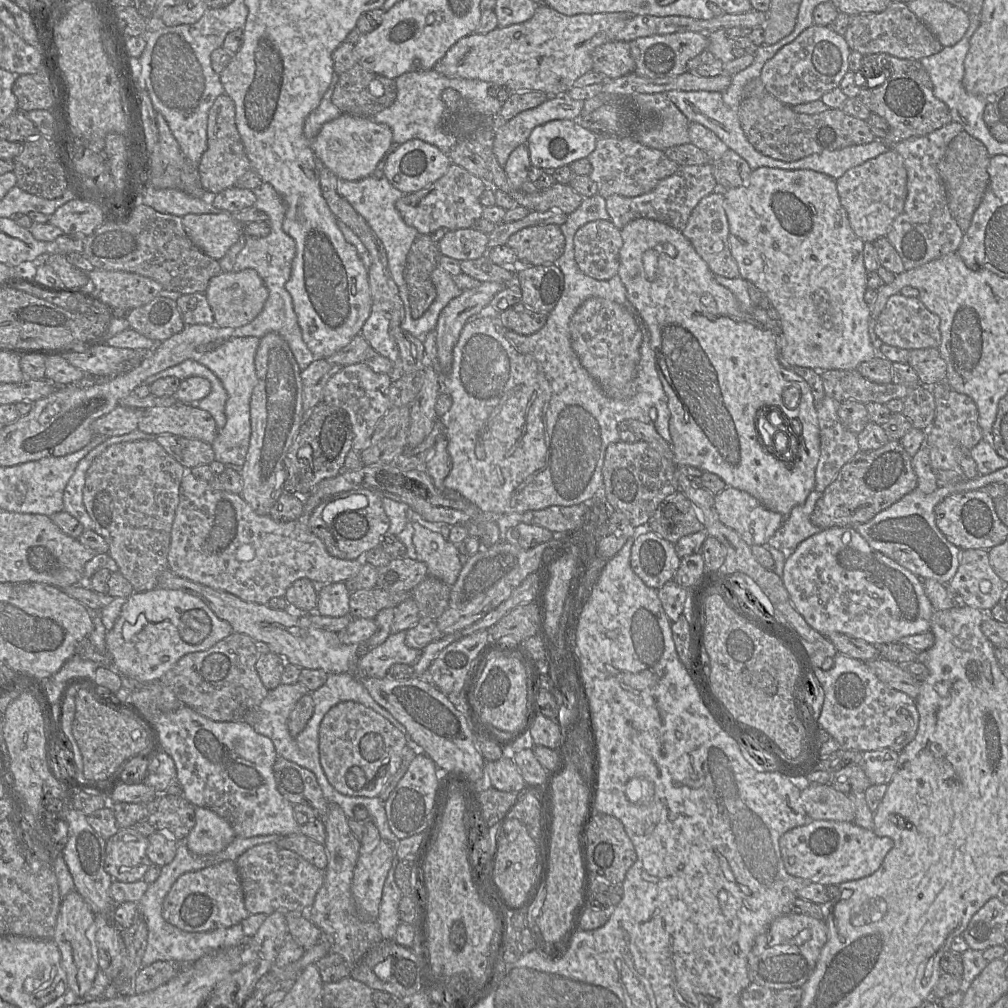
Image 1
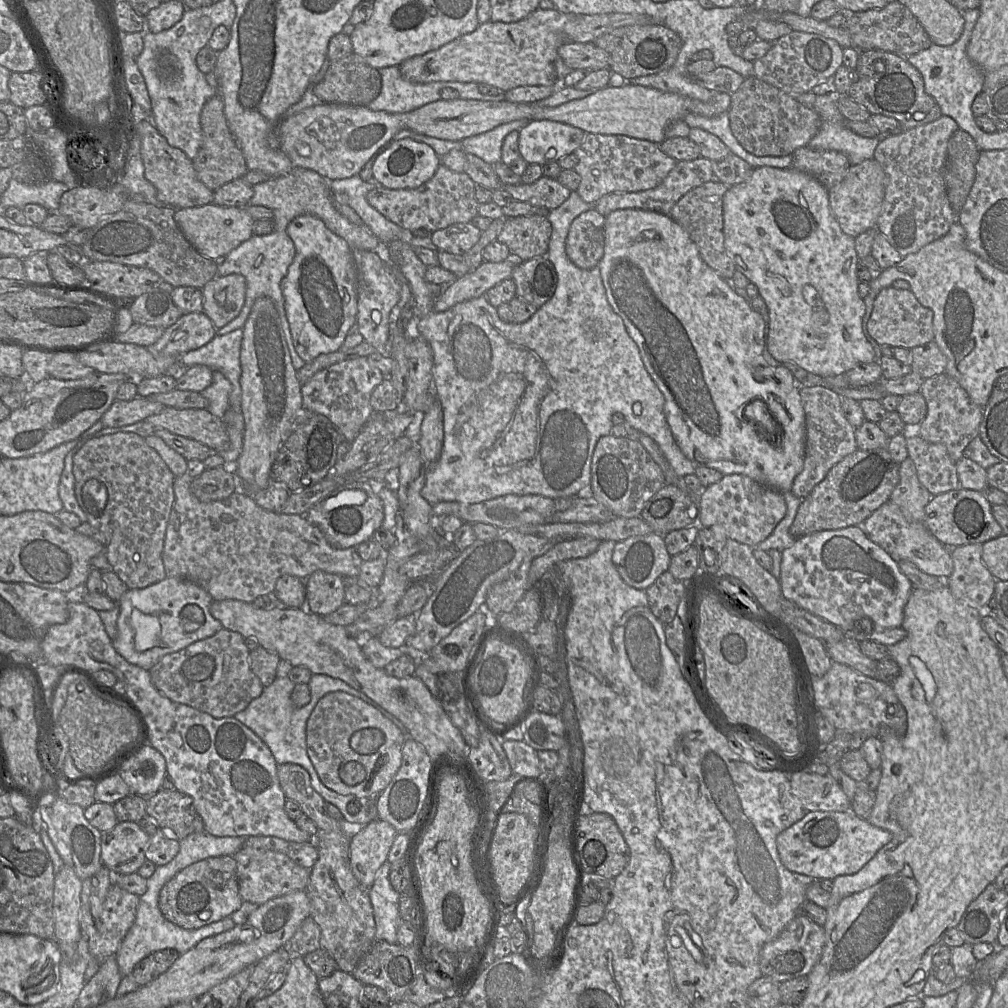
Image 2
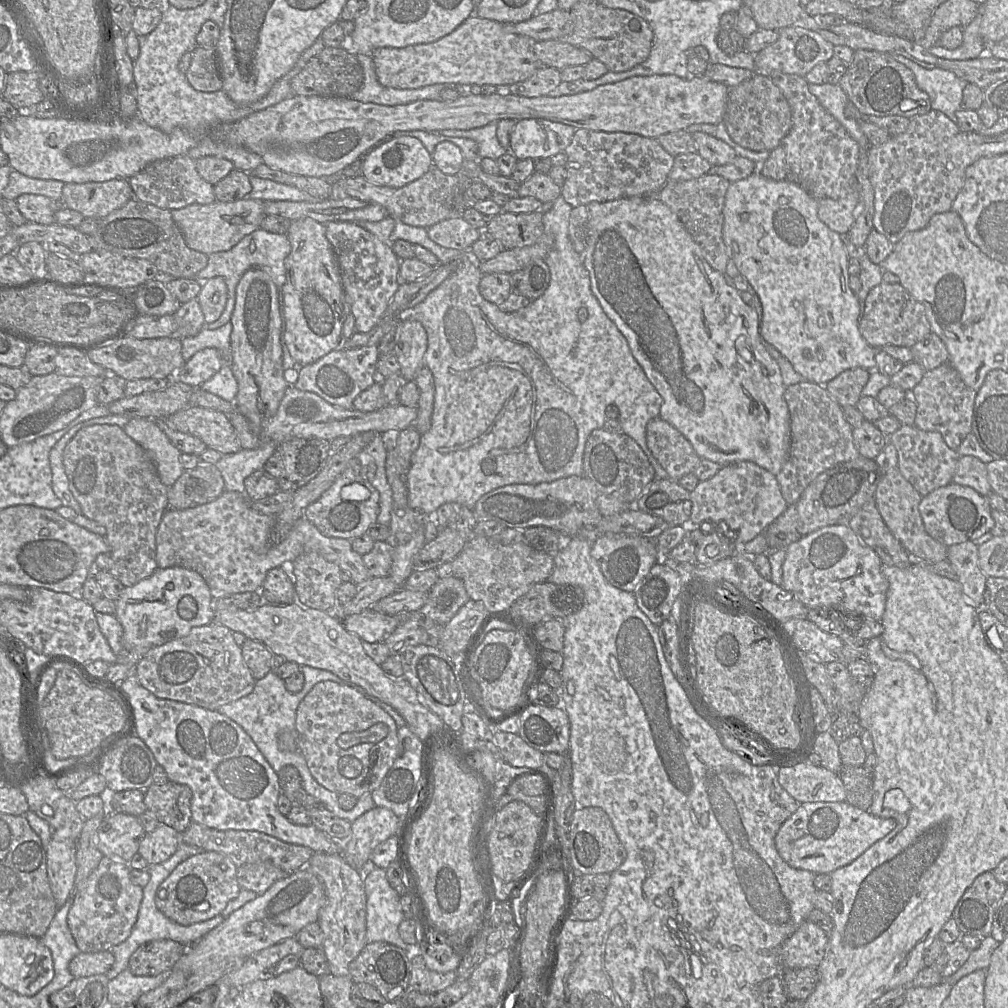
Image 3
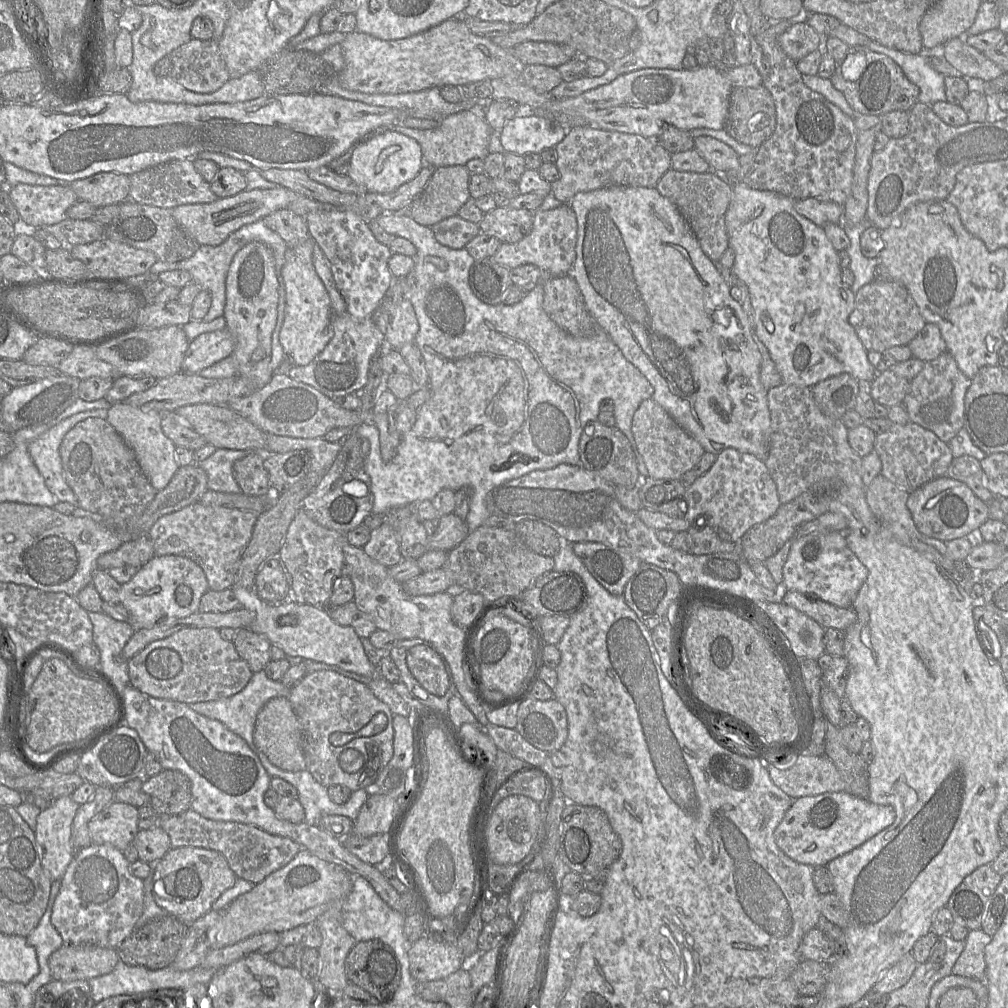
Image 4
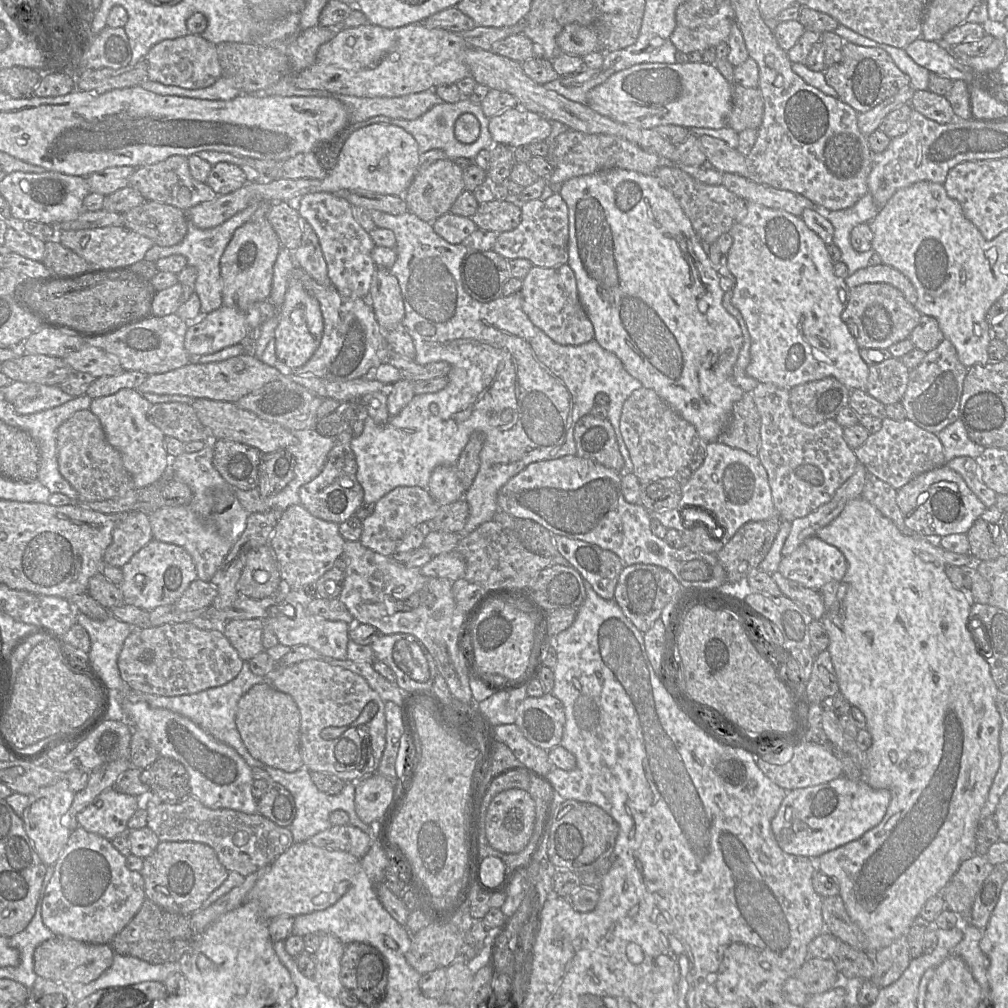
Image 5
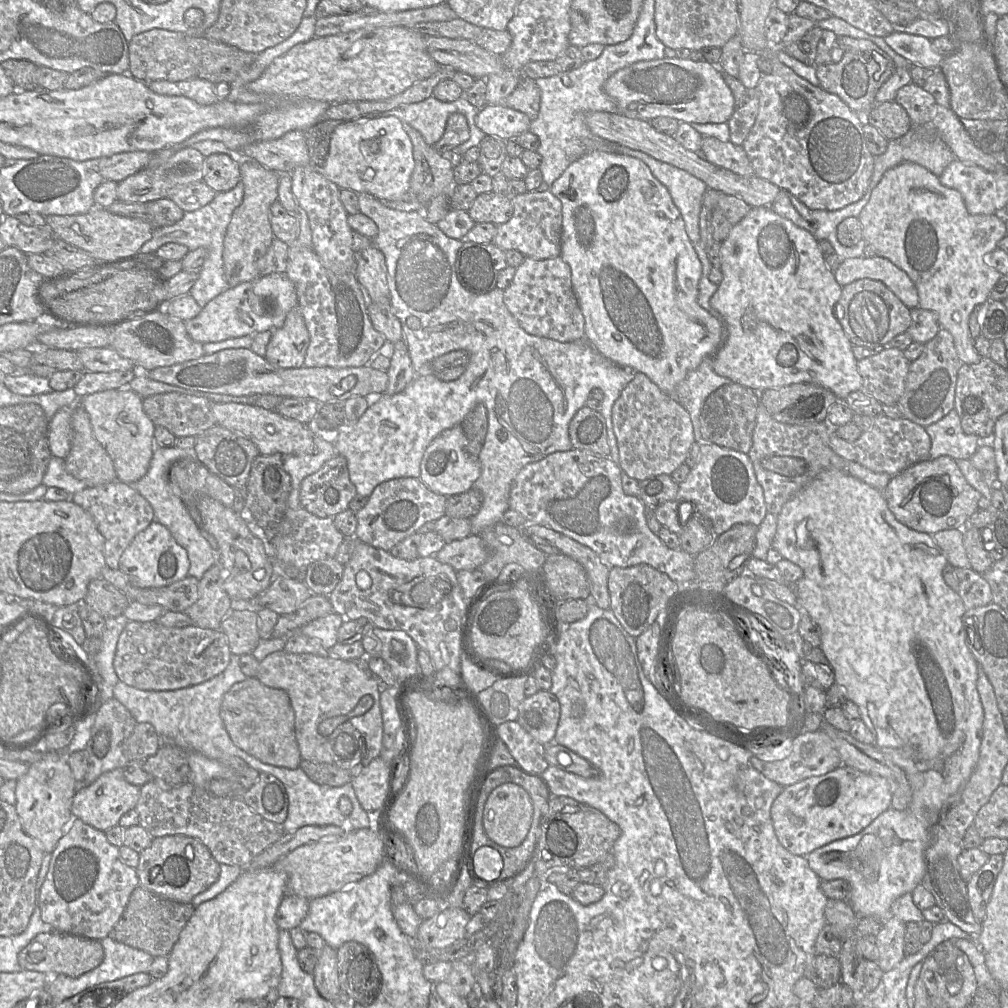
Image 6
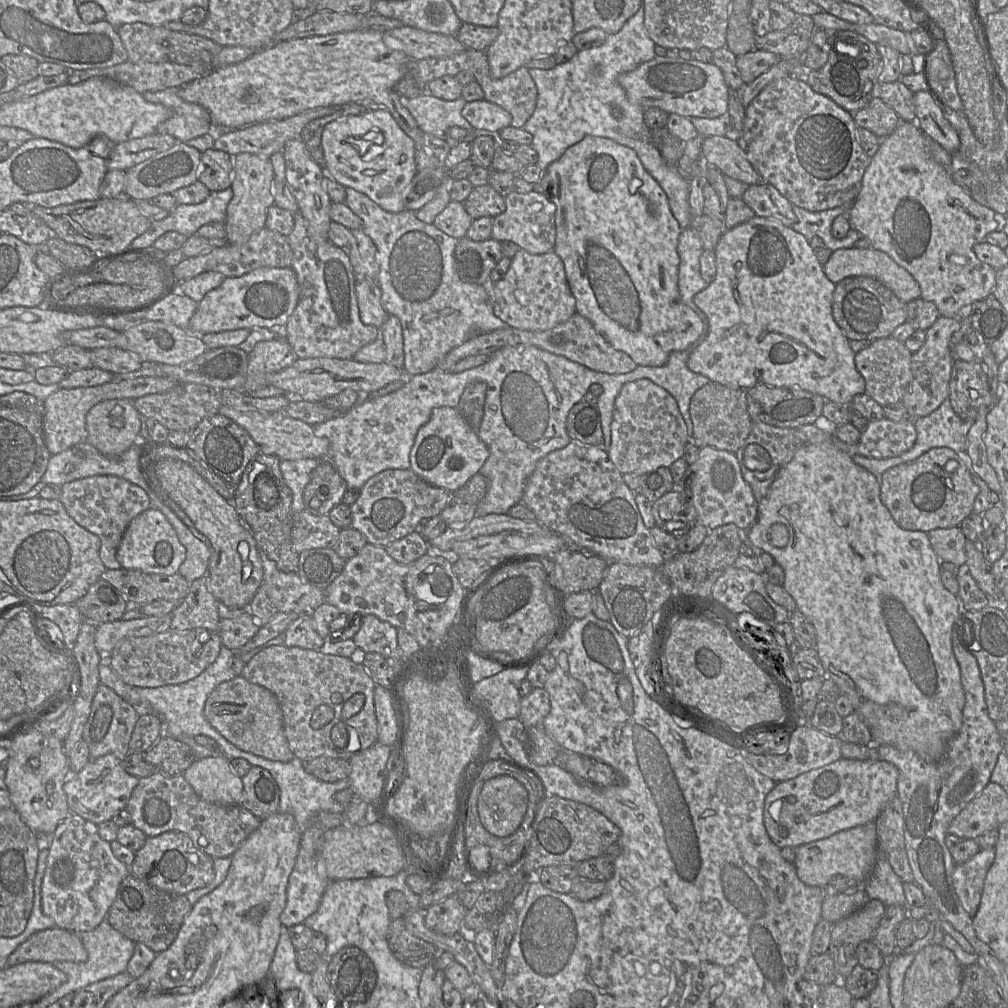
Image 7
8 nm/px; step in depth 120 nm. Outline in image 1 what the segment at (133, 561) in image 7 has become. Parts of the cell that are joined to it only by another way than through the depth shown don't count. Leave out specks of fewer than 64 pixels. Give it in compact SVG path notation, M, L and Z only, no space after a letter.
M155 588L130 595L110 631L106 645L110 665L128 682L158 682L184 655L205 651L234 633L198 596L182 590Z

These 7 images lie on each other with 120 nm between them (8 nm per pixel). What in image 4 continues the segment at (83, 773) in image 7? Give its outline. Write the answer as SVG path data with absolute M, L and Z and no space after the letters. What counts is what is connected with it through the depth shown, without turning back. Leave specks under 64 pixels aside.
M114 800L89 821L88 829L92 843L123 851L139 831L138 808Z

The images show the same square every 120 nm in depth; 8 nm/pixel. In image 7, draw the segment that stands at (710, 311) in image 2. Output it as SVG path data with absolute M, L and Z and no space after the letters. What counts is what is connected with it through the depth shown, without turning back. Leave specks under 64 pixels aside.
M586 136L580 142L570 146L558 160L548 166L542 173L539 183L536 184L535 191L544 194L550 202L556 205L556 240L553 251L563 261L567 282L576 300L576 311L589 320L595 330L614 349L628 354L637 365L659 367L667 362L672 352L689 350L703 338L707 331L706 319L683 304L678 291L680 259L677 247L682 228L670 209L666 193L647 172L633 149L608 138Z

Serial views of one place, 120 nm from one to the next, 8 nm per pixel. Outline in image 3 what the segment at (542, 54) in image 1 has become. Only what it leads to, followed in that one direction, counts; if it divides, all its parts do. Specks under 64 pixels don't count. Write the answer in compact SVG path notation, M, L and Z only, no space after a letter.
M473 13L454 31L435 42L410 45L404 48L379 48L371 56L375 65L377 79L381 85L386 87L418 89L433 84L445 83L509 86L527 80L539 68L545 66L533 52L534 42L535 40L529 37L506 32L503 24L499 22L480 18Z

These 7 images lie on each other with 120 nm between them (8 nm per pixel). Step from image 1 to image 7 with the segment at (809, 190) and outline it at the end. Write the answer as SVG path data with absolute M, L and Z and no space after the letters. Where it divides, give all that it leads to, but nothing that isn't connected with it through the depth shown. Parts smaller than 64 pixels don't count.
M756 215L742 224L727 229L714 251L716 257L715 278L705 289L693 297L694 304L704 314L707 331L703 338L689 349L687 367L692 372L707 377L710 382L717 382L731 388L748 390L755 385L796 388L818 394L827 401L843 405L850 405L855 395L865 393L865 381L856 369L855 353L849 346L850 340L836 324L832 315L832 299L835 284L825 275L823 266L819 263L815 251L802 234L796 232L791 227L783 225L776 219Z

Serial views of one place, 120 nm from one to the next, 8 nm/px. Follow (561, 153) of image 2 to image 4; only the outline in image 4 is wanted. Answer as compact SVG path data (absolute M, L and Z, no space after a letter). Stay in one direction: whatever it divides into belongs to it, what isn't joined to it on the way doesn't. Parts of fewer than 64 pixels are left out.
M516 115L504 125L499 138L506 153L540 154L544 149L555 148L569 129L541 116Z

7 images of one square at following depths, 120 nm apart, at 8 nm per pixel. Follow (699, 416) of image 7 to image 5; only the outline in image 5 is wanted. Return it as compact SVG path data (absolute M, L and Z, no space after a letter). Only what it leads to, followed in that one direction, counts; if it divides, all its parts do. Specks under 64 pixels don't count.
M744 392L732 408L730 419L717 442L742 449L752 456L758 456L761 446L761 419L752 393Z

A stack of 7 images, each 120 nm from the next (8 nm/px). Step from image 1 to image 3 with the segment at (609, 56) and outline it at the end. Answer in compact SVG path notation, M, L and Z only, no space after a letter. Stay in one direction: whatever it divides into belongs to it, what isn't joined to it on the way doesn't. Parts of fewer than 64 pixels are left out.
M557 40L535 41L533 52L543 65L559 71L569 66L586 65L593 58L586 50Z

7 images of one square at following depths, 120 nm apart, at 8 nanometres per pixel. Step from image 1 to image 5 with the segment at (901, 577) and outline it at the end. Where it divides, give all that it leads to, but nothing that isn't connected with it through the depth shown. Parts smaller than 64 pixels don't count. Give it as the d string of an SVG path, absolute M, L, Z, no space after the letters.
M816 536L806 539L795 551L784 556L779 564L779 572L787 579L820 591L825 585L840 581L847 571L847 561L843 553Z

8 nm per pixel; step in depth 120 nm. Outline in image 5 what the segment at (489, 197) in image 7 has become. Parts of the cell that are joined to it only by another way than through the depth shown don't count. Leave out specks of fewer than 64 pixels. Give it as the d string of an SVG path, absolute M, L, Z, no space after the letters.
M494 199L479 204L471 217L478 228L494 231L498 234L514 230L521 222L521 206Z

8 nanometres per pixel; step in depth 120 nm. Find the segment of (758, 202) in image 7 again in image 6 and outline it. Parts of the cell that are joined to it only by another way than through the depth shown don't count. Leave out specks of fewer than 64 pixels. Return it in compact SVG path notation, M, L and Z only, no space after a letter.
M781 189L770 208L778 215L792 221L798 227L806 229L812 235L817 229L817 223L811 216L811 209L787 190Z

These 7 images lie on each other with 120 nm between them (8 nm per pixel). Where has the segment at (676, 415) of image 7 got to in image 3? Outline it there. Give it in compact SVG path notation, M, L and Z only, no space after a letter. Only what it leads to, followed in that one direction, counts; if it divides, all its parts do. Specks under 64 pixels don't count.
M660 416L647 424L646 442L671 480L693 473L702 459L686 437Z

